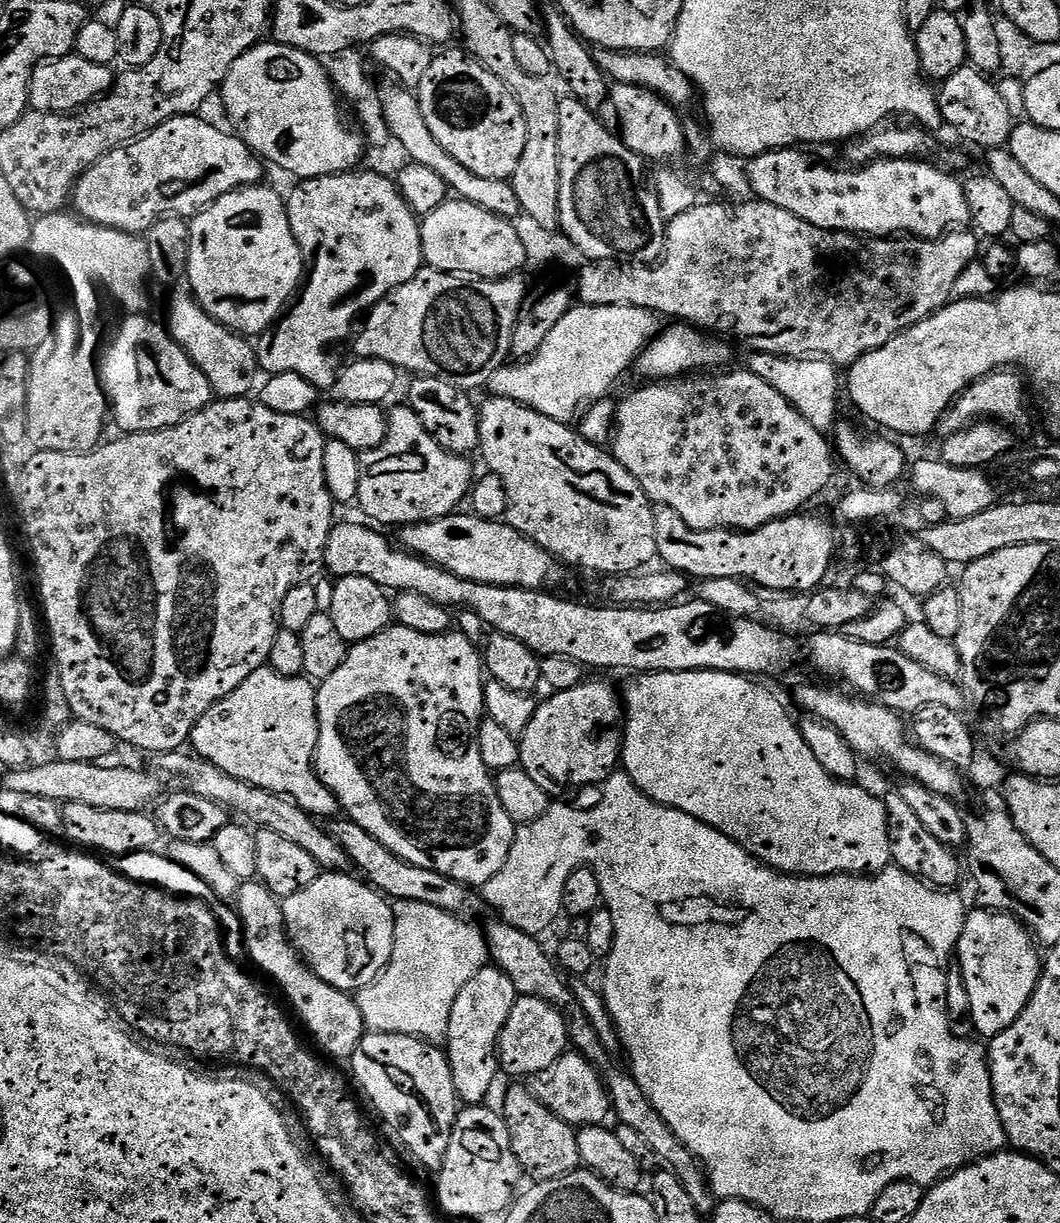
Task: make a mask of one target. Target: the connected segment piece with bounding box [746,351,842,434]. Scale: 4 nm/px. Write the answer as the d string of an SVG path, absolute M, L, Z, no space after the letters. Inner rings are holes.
M749 351L747 355L747 371L762 378L762 382L769 386L774 386L774 390L778 390L778 394L782 394L782 398L786 398L786 402L794 406L794 410L798 410L798 414L802 414L802 418L806 418L810 426L825 434L835 429L840 396L842 400L842 376L841 373L840 376L836 373L839 372L837 365L823 356L775 356L769 352L753 351Z

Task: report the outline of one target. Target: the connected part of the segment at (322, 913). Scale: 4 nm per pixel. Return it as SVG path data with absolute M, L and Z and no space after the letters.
M325 871L306 890L283 897L284 927L300 959L322 982L355 994L380 979L394 946L392 904L355 875Z

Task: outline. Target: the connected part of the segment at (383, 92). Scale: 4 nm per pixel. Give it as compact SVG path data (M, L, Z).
M398 82L392 83L382 84L379 96L382 100L386 122L388 122L392 134L405 145L411 161L418 165L429 166L430 170L441 175L442 180L448 184L449 189L459 199L468 200L487 212L503 216L504 219L513 219L518 216L521 213L520 203L512 184L502 179L481 178L473 171L467 170L456 158L447 154L442 146L438 146L437 139L430 133L430 128L422 115L419 97L405 85Z

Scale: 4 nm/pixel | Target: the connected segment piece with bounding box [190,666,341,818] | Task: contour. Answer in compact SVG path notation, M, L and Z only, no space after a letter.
M267 666L254 670L254 674L250 674L250 678L242 682L242 686L238 686L238 690L226 694L226 698L210 706L210 710L206 710L202 718L198 718L192 731L191 751L206 762L218 766L218 770L230 774L230 778L238 778L262 790L288 797L311 816L335 817L341 811L340 803L320 781L314 767L318 746L316 689L317 685L304 676L283 676Z

